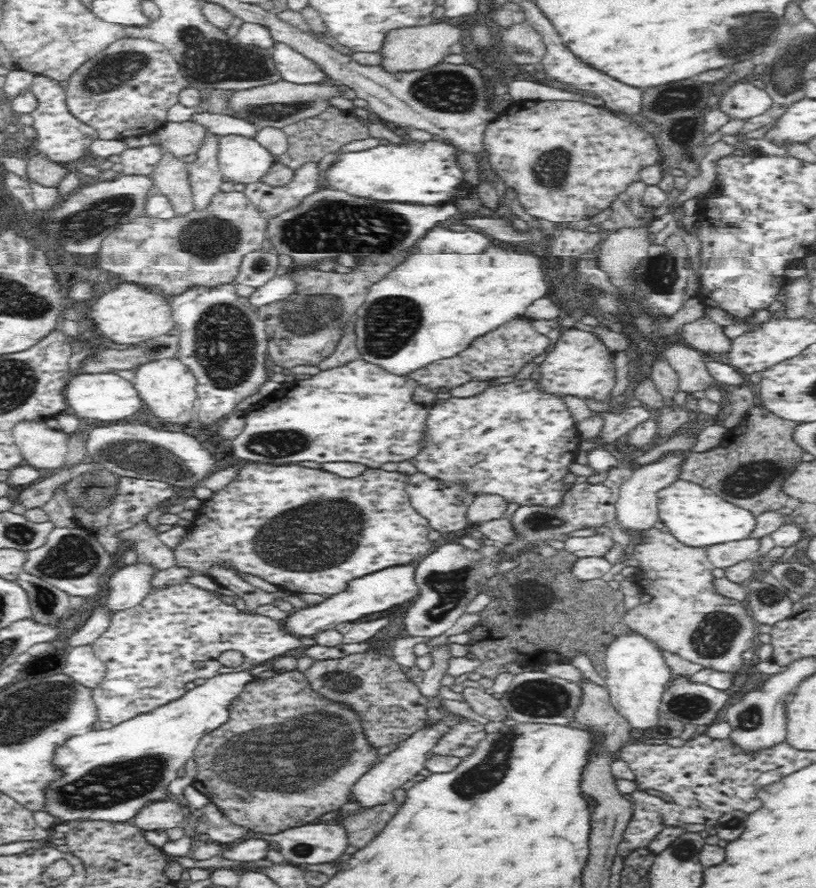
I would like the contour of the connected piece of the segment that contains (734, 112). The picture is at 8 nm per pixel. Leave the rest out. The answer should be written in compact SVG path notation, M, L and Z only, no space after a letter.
M737 81L722 93L718 106L732 119L746 120L766 112L772 106L772 97L766 89Z

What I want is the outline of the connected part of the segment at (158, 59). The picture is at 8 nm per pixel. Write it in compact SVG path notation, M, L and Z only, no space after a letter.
M126 37L113 42L106 50L84 62L68 80L65 86L66 102L70 112L80 122L93 126L98 131L98 139L122 140L129 136L150 135L161 127L166 120L166 113L179 102L180 91L194 85L182 76L180 65L160 43Z

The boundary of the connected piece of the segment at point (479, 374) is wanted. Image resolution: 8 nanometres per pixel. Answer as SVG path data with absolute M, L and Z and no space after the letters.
M522 316L505 322L504 325L497 326L482 336L477 336L454 357L432 362L418 370L412 370L408 372L407 376L416 382L418 387L426 387L430 390L434 388L452 390L457 386L466 386L466 382L484 382L516 375L525 364L532 362L542 352L546 353L546 348L552 343L547 336L535 332L531 320Z

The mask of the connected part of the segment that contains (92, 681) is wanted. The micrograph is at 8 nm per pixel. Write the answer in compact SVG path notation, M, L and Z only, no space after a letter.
M85 645L70 649L62 672L73 682L93 689L102 682L106 667L101 660L96 658L92 646Z

